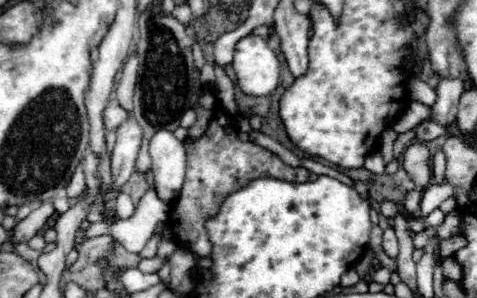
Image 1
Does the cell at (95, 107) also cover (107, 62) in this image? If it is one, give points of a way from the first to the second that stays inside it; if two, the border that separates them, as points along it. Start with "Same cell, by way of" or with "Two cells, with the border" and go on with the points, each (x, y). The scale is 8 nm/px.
Same cell, by way of (99, 85)

